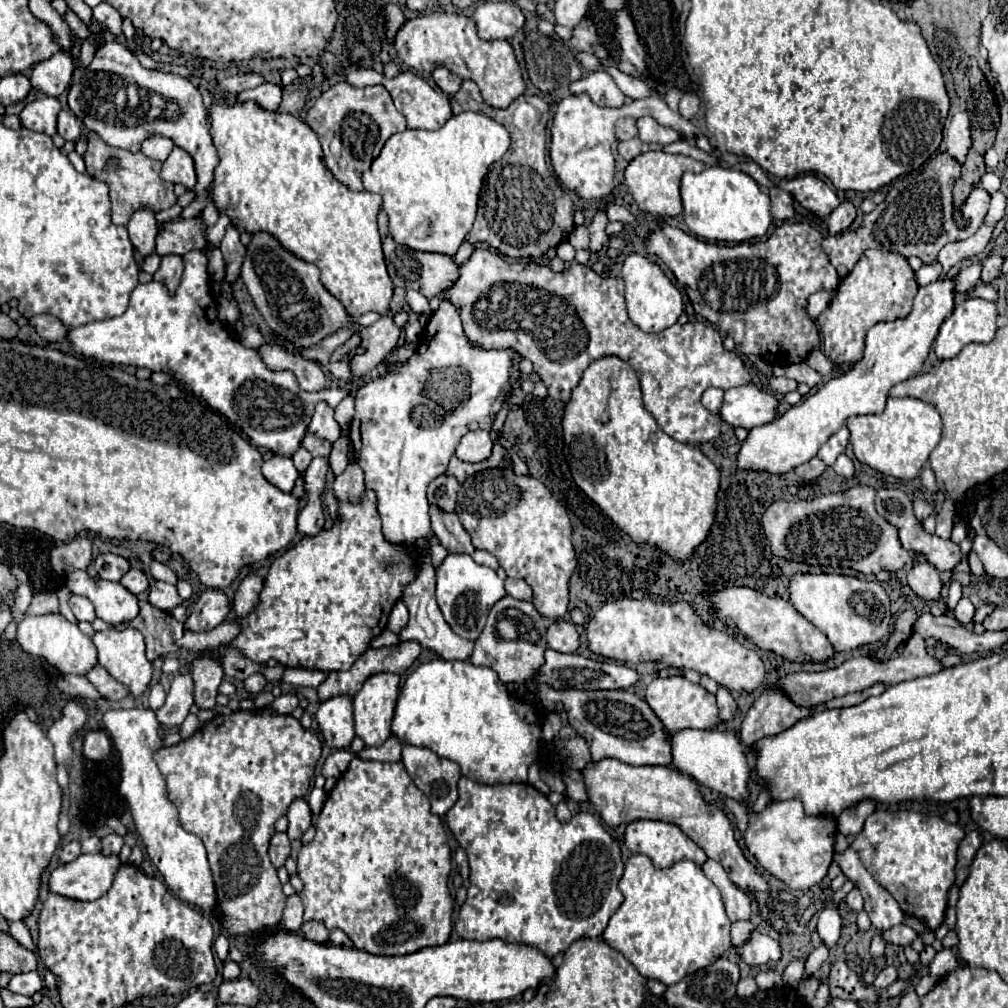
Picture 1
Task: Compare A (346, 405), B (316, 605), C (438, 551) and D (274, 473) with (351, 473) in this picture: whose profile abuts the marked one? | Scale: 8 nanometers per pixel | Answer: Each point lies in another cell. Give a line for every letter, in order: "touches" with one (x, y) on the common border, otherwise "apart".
A: apart
B: touches (352, 501)
C: apart
D: apart

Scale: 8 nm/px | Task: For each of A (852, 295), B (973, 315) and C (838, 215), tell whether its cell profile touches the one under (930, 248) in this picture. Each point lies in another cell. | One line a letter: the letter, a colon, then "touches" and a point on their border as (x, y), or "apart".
A: touches (874, 248)
B: apart
C: touches (838, 233)

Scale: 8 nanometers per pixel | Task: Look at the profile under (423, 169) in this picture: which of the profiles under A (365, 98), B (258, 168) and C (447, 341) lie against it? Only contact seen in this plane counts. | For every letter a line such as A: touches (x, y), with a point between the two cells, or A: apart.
A: touches (378, 155)
B: touches (377, 193)
C: apart

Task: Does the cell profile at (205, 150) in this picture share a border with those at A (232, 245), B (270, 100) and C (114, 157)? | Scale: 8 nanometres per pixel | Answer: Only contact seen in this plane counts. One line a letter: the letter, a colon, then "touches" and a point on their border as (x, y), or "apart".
A: apart
B: apart
C: touches (111, 145)

